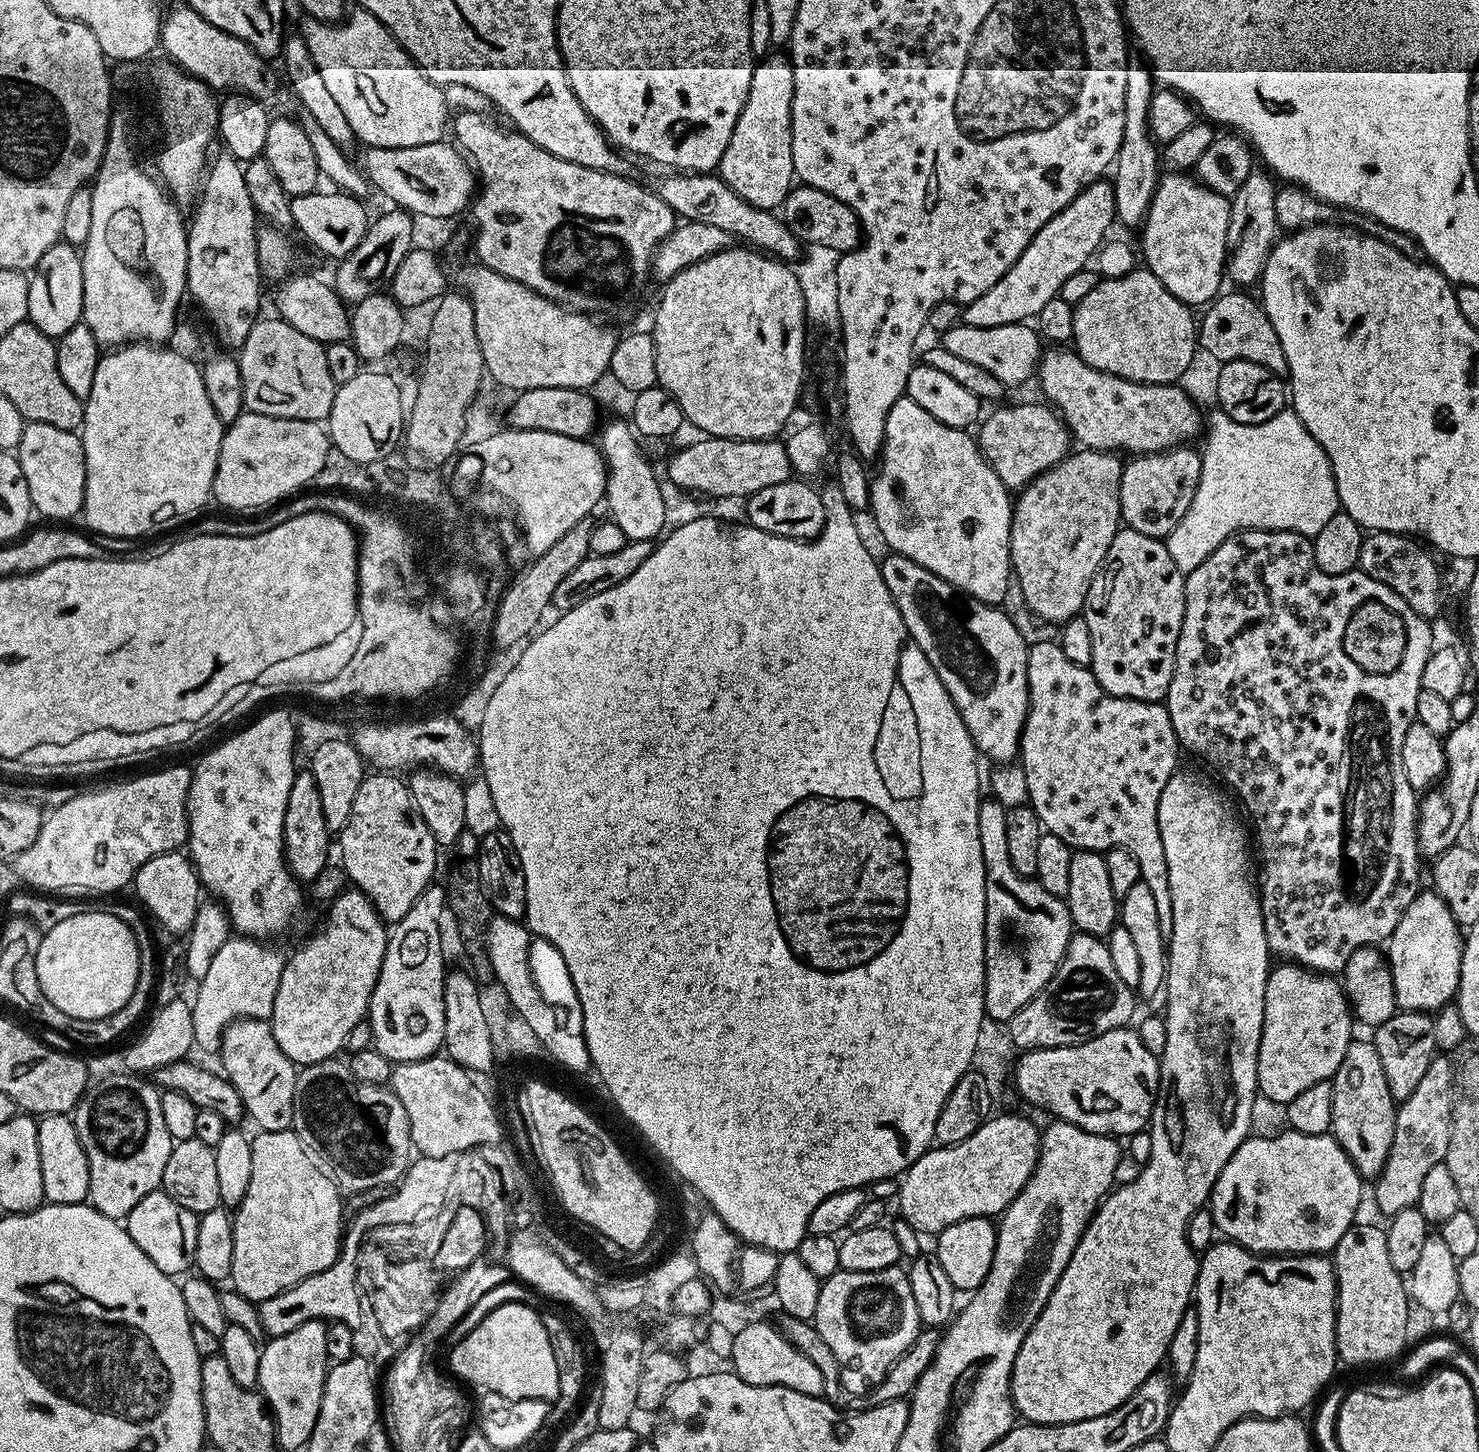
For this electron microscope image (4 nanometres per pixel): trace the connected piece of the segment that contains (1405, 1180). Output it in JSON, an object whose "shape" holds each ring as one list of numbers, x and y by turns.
{"shape":[[1445,1055,1433,1057,1426,1074,1418,1082,1410,1098,1401,1101,1397,1109,1394,1141,1386,1166,1374,1182,1373,1192,1378,1206,1386,1216,1393,1216,1402,1209,1415,1207,1422,1190,1422,1181,1431,1166,1443,1163,1449,1148,1449,1126,1454,1103,1454,1081,1452,1064]]}

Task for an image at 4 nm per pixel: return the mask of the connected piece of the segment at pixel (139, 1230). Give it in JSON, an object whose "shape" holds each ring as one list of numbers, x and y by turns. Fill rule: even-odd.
{"shape":[[157,1190,146,1194,134,1210,126,1218,126,1227,130,1238,168,1276,179,1277,179,1272,187,1273,193,1267,194,1245,198,1239,197,1213,186,1210,186,1206,178,1206,174,1198,170,1198,163,1190],[187,1268,189,1268,187,1270]]}

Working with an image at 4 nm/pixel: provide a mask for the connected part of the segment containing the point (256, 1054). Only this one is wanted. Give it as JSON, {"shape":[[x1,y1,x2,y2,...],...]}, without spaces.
{"shape":[[235,1020,220,1035,220,1051,218,1059,224,1069,223,1075,238,1090,244,1103,245,1113,257,1125,257,1129,265,1132,286,1132,292,1127,292,1111,294,1110,294,1086,296,1085,297,1065,292,1063,282,1050,278,1050,278,1042,274,1042,272,1025,268,1020]]}

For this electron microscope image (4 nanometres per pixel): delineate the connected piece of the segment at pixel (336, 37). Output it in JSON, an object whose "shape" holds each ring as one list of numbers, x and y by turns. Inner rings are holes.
{"shape":[[359,6,353,8,339,22,305,19,302,37,327,89,346,114,355,139,370,148,441,143,450,124,445,89,426,78,374,14]]}

